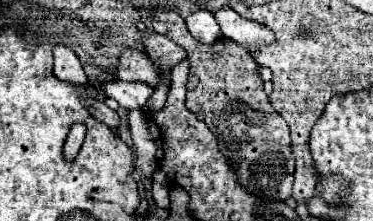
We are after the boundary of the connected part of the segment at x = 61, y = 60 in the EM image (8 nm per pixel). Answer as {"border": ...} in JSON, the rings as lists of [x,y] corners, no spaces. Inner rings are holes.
{"border":[[[66,46],[54,48],[54,76],[60,78],[62,82],[69,82],[78,86],[88,84],[87,75],[84,74],[84,68],[82,68],[78,56]]]}

